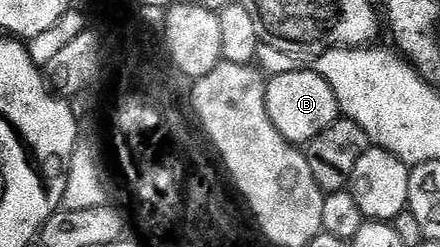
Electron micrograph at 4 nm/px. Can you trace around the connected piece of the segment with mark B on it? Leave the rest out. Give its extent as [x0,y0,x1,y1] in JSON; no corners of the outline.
[264,68,340,144]

